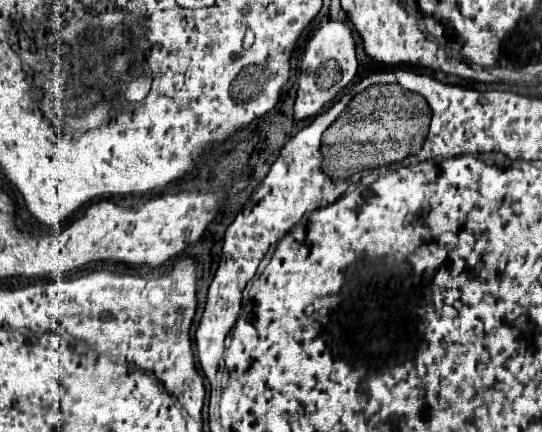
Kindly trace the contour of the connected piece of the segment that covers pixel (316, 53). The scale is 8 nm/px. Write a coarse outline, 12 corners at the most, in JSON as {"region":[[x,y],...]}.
{"region":[[322,24],[302,58],[294,122],[318,116],[358,70],[352,30]]}

